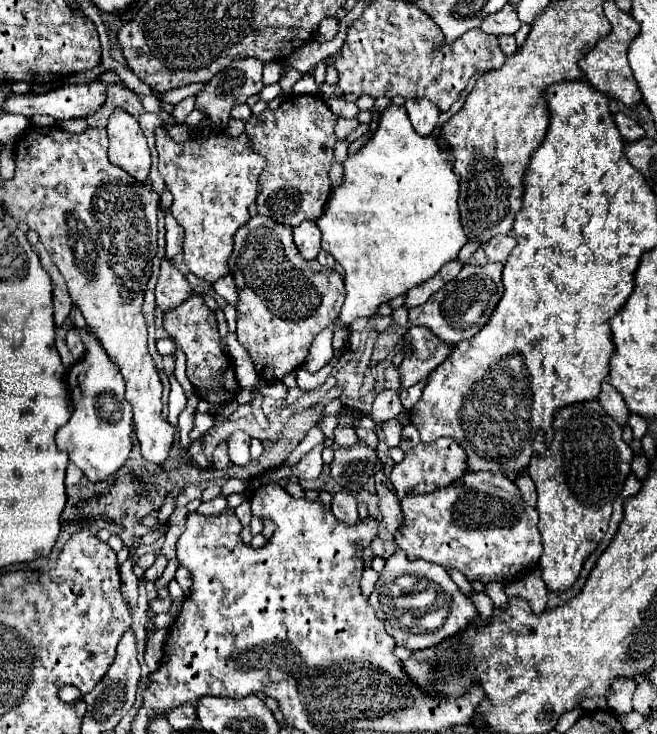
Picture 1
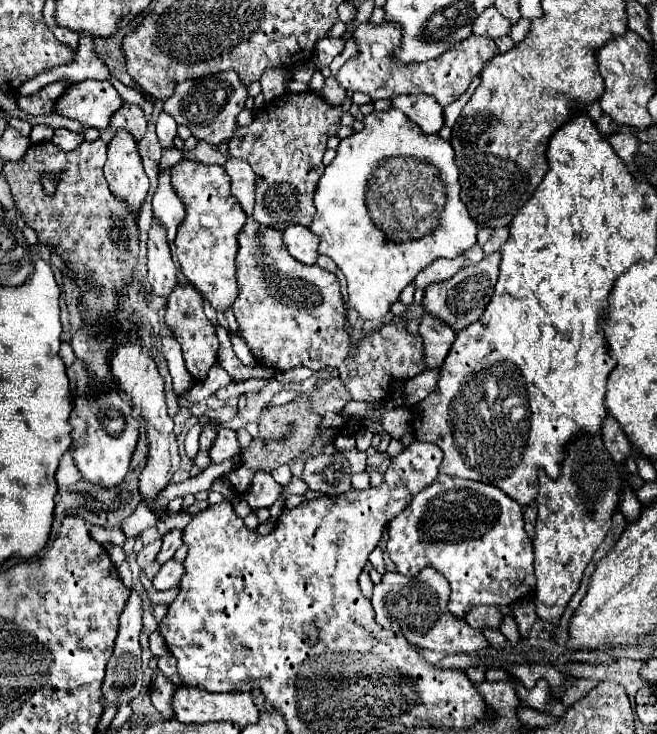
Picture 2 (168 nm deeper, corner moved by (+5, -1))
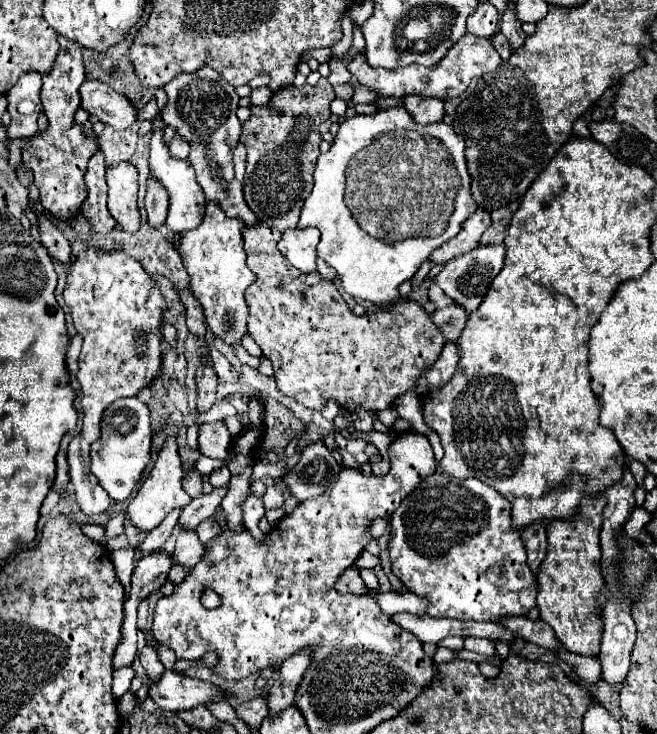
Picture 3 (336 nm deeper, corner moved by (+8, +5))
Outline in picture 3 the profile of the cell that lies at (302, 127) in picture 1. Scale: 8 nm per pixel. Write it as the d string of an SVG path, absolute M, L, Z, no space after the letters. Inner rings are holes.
M322 77L318 85L286 87L272 95L266 107L250 107L250 119L242 123L240 141L246 145L244 197L256 217L284 233L296 227L300 209L312 191L312 173L320 147L320 123L330 117L330 103L336 99L332 85Z

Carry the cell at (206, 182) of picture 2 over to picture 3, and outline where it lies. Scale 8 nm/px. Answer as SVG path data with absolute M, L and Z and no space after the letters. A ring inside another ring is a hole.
M206 203L206 215L200 227L182 233L180 241L184 269L190 275L190 287L196 299L204 307L206 323L210 331L228 345L240 345L242 337L248 335L248 305L244 299L244 291L256 281L256 273L252 273L246 265L246 251L242 247L242 225L244 223L240 223L240 219L228 219L218 203Z

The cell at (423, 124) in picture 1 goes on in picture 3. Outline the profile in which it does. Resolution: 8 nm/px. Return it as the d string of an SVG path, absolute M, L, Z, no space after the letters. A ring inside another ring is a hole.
M406 95L404 97L406 111L414 117L414 121L422 125L438 123L444 117L444 101L436 97L418 97L418 95Z

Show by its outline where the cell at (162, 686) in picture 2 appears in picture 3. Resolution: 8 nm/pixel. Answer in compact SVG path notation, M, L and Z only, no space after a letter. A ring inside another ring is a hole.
M144 647L144 649L140 651L138 659L140 659L142 667L148 671L148 677L150 677L152 681L158 681L158 677L164 673L164 667L162 667L156 651L150 649L150 647Z

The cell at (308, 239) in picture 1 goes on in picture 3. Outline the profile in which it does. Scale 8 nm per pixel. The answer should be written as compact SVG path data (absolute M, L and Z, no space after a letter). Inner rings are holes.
M288 229L278 241L280 253L302 273L316 271L316 245L320 233L316 229Z

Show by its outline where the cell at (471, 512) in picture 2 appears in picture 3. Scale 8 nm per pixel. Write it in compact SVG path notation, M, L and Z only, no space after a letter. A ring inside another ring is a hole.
M434 473L424 479L392 513L390 521L392 573L420 597L428 597L430 617L452 617L462 621L494 621L526 615L536 607L538 583L526 563L520 533L512 529L510 503L480 479L456 479Z

